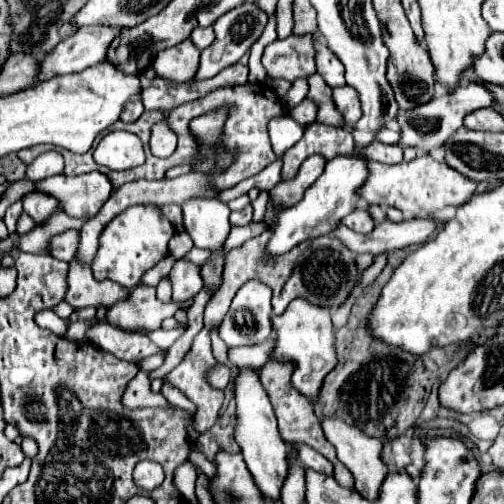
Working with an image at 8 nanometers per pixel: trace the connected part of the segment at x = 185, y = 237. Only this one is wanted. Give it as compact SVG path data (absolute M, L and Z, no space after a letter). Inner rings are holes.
M176 232L174 236L172 236L172 242L168 244L168 252L170 252L170 256L172 258L184 258L190 250L192 250L194 246L192 246L192 238L190 238L190 234L188 232Z

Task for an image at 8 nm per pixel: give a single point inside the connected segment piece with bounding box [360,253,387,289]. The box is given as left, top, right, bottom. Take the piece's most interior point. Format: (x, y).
(370, 274)

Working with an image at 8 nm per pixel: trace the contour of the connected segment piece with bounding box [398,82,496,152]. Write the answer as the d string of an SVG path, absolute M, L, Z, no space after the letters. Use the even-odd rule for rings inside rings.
M470 82L468 86L460 86L452 94L442 94L442 96L438 94L430 102L416 106L414 110L398 112L398 122L402 126L400 144L418 146L420 150L430 152L432 148L442 146L448 140L448 136L462 126L462 120L466 118L466 114L478 108L492 108L492 106L496 106L496 98L492 98L492 94L488 94L488 88L480 82Z

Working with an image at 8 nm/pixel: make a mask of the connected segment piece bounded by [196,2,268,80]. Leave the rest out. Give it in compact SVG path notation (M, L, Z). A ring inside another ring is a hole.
M244 2L244 6L236 6L236 10L230 10L228 14L224 14L224 18L218 18L214 24L216 38L208 48L202 50L196 80L206 80L210 76L216 76L226 66L236 64L252 48L252 44L262 36L266 24L268 24L268 14L254 2Z

